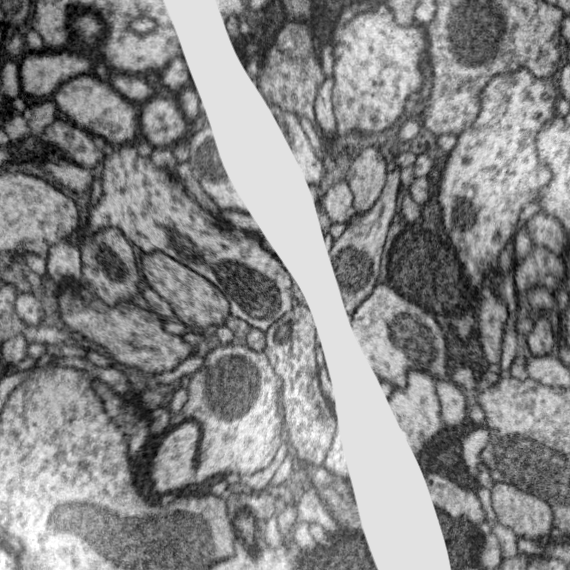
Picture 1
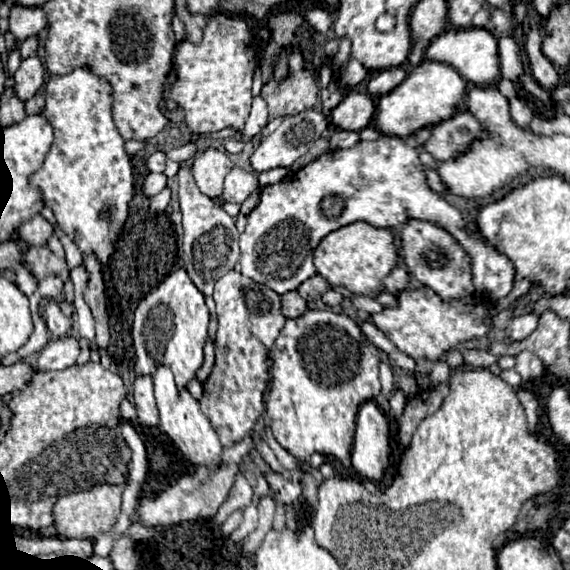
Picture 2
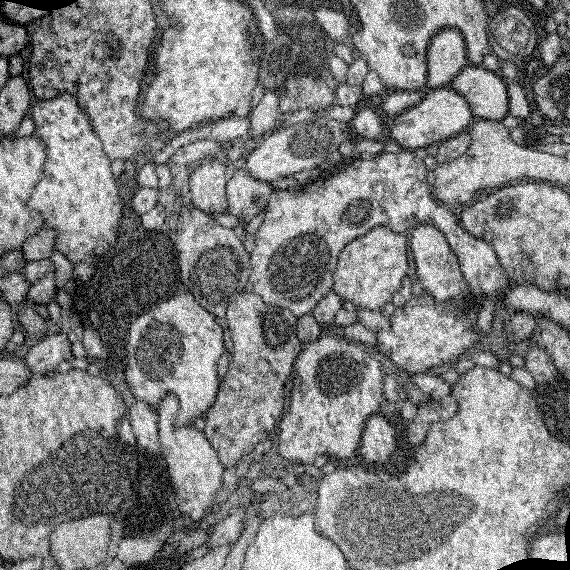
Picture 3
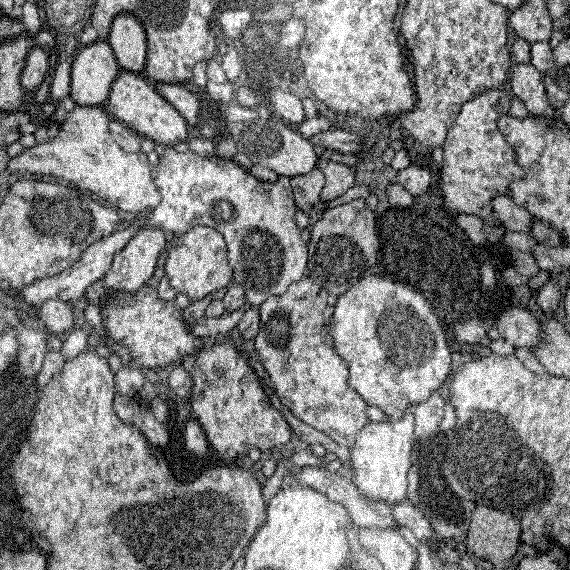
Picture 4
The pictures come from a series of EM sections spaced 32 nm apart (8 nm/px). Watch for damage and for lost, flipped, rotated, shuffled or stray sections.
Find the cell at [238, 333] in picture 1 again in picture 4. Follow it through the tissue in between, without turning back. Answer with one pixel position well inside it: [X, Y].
[233, 299]

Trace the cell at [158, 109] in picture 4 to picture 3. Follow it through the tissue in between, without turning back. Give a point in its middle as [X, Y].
[445, 113]

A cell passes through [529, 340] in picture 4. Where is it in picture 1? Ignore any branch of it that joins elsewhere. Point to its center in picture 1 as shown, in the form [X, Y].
[547, 371]

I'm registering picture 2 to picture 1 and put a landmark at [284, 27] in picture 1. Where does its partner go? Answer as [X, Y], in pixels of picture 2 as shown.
[297, 49]

